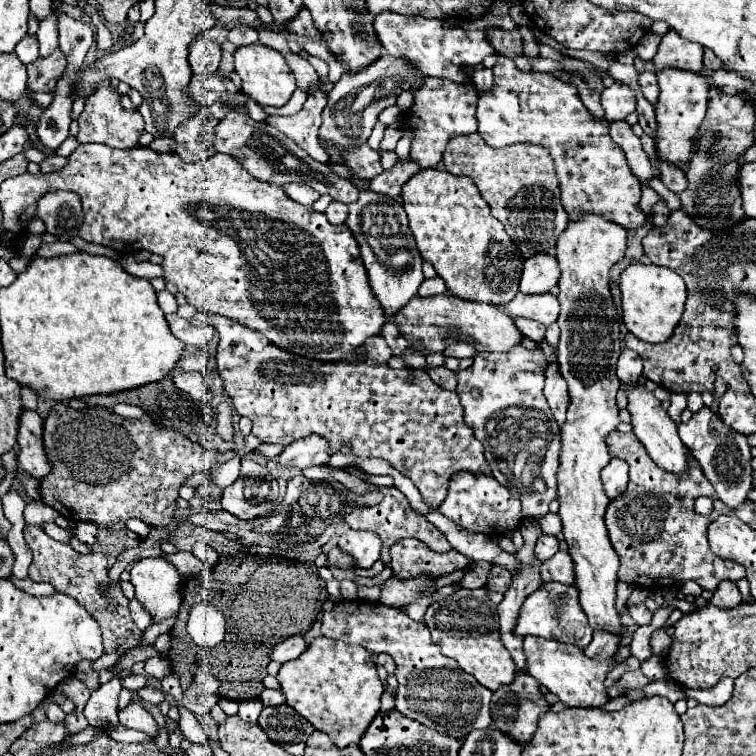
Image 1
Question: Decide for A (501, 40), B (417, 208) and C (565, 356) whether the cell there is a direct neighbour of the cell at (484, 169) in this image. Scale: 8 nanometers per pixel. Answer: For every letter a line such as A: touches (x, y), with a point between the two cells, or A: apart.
A: apart
B: touches (490, 209)
C: touches (560, 234)

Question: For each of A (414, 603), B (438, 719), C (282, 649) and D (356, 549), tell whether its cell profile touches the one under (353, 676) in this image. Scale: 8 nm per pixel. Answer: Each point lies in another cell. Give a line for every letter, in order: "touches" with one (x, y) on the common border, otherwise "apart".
A: apart
B: touches (350, 643)
C: touches (297, 657)
D: apart

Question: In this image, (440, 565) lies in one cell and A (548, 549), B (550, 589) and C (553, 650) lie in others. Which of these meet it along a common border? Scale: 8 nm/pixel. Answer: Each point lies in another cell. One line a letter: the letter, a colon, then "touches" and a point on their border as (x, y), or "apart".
A: apart
B: apart
C: apart

